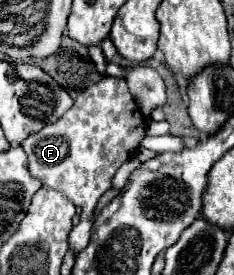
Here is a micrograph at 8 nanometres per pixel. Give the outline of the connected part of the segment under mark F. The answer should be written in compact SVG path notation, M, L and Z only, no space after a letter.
M106 75L96 85L84 89L58 121L48 123L44 129L32 133L20 143L28 155L28 169L32 177L40 179L44 187L64 193L82 209L82 223L72 229L68 239L70 251L74 255L88 247L92 211L102 193L110 189L118 167L136 151L144 131L146 121L130 95L126 81L122 77Z

